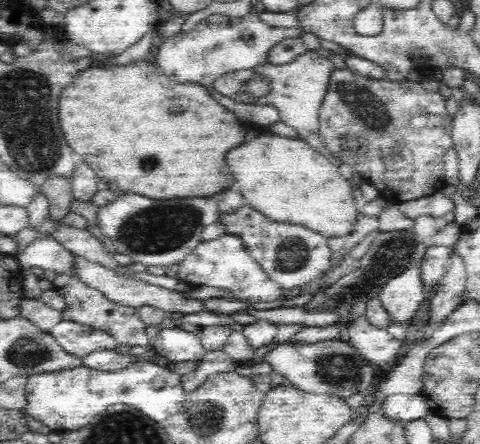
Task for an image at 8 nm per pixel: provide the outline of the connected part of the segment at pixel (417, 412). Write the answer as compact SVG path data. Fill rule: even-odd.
M395 393L385 399L381 413L383 413L383 417L387 417L391 421L409 423L409 421L425 419L429 415L429 403L423 393L419 393L419 395Z

